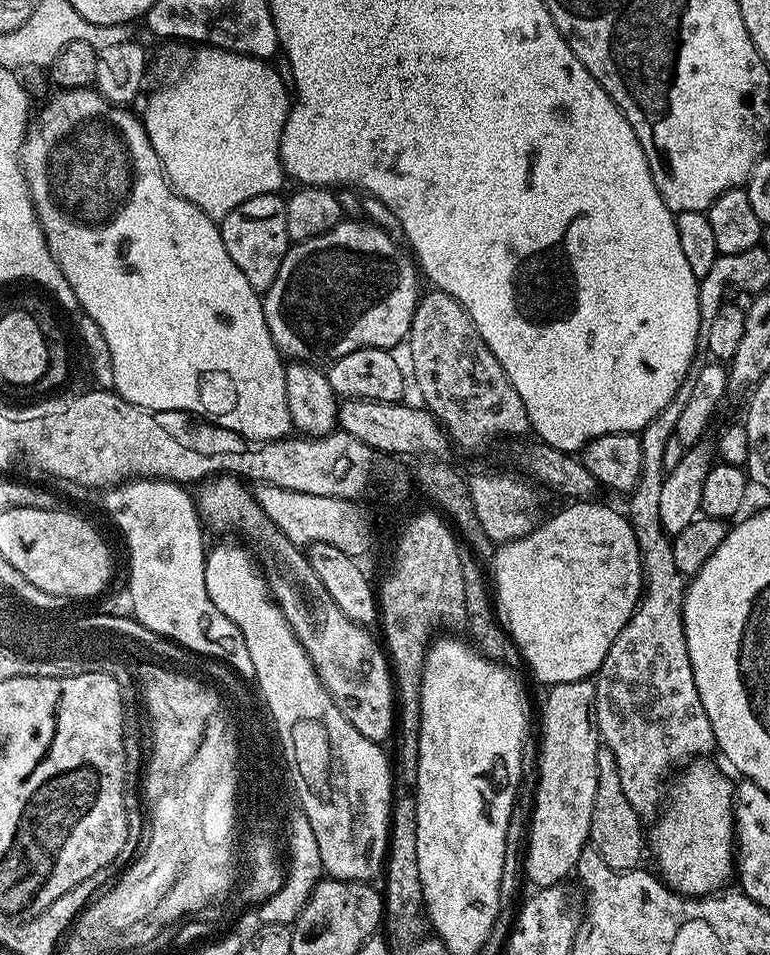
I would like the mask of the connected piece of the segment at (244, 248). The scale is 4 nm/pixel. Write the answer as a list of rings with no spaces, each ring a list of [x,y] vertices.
[[[275,192],[258,194],[258,198],[250,198],[242,202],[242,206],[230,210],[230,214],[226,214],[219,225],[226,254],[234,258],[234,266],[246,274],[246,282],[250,282],[256,292],[267,292],[278,270],[282,268],[282,258],[290,247],[286,230],[285,197]]]

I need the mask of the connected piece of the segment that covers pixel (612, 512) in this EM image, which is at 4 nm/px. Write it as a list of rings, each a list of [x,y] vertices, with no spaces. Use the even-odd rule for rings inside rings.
[[[592,500],[565,503],[561,512],[556,512],[552,517],[537,524],[535,530],[517,540],[501,543],[495,549],[495,556],[490,565],[490,580],[494,585],[494,607],[497,617],[504,629],[512,636],[513,642],[518,646],[523,663],[544,683],[544,686],[553,684],[565,684],[566,682],[578,682],[585,679],[586,674],[595,674],[602,666],[614,638],[626,626],[626,622],[632,617],[632,612],[640,603],[644,591],[644,566],[640,559],[638,542],[634,538],[634,530],[627,515],[608,504],[596,504]]]

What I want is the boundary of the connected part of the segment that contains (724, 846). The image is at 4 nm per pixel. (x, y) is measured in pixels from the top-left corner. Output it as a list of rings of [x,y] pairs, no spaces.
[[[692,762],[683,769],[684,777],[677,782],[672,797],[670,792],[666,807],[655,817],[652,828],[655,871],[672,891],[689,898],[719,893],[734,876],[734,784],[714,765],[700,763],[704,762]]]

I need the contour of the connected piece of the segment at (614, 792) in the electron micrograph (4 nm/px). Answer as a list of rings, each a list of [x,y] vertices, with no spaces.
[[[601,743],[595,755],[595,768],[598,786],[594,790],[594,803],[591,810],[589,841],[598,850],[606,866],[619,872],[637,867],[642,856],[642,818],[637,814],[623,793],[621,775],[610,746]]]

